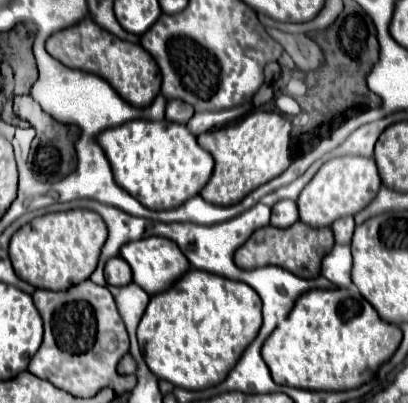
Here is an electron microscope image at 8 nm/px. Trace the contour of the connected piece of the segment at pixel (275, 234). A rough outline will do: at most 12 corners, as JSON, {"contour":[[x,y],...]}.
{"contour":[[263,226],[235,252],[243,270],[317,278],[331,228]]}

